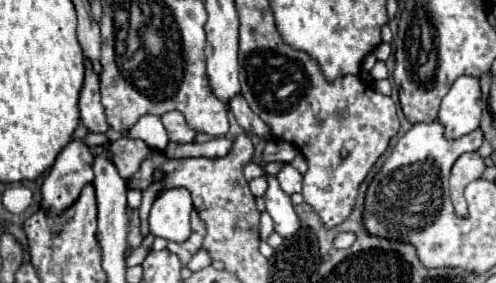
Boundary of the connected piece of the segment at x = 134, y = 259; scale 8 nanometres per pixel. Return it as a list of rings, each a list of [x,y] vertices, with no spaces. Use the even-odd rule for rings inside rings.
[[[150,234],[150,236],[146,236],[146,238],[142,240],[144,244],[142,244],[138,250],[134,250],[134,252],[126,258],[126,264],[128,264],[128,266],[138,266],[138,264],[142,264],[142,260],[146,258],[146,252],[152,248],[152,240],[154,240],[154,236],[152,236],[152,234]]]

